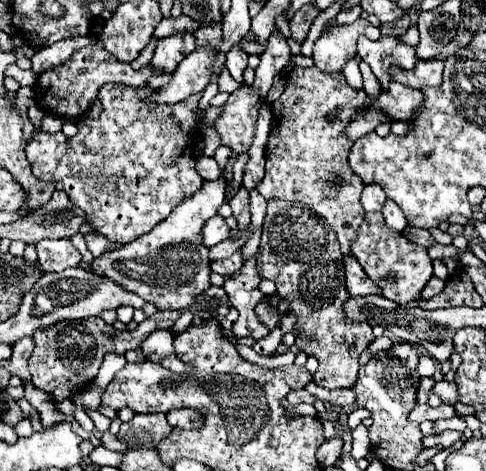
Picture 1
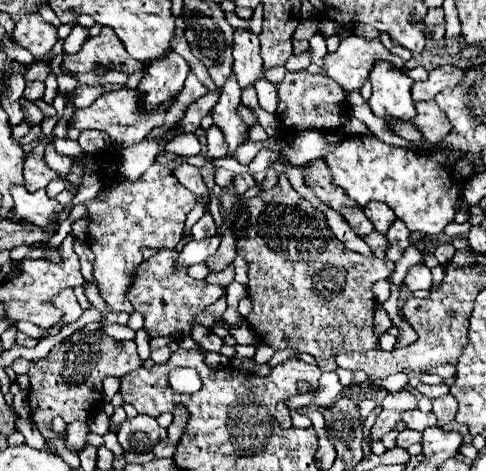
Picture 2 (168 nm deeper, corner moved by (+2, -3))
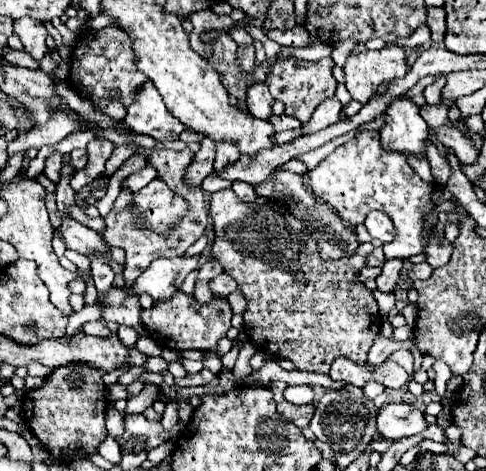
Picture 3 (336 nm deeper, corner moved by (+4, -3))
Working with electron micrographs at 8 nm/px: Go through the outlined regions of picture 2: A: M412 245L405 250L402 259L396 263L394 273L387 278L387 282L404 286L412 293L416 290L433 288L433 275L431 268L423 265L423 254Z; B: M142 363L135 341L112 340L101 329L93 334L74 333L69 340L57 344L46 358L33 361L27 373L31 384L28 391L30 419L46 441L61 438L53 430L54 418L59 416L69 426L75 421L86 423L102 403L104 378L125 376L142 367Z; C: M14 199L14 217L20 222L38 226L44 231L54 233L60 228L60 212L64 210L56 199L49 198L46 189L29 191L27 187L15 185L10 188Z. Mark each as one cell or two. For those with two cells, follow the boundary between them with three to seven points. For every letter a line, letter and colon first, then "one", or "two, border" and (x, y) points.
A: two, border (421, 264), (412, 265), (406, 271), (402, 281), (403, 285)
B: one
C: one

